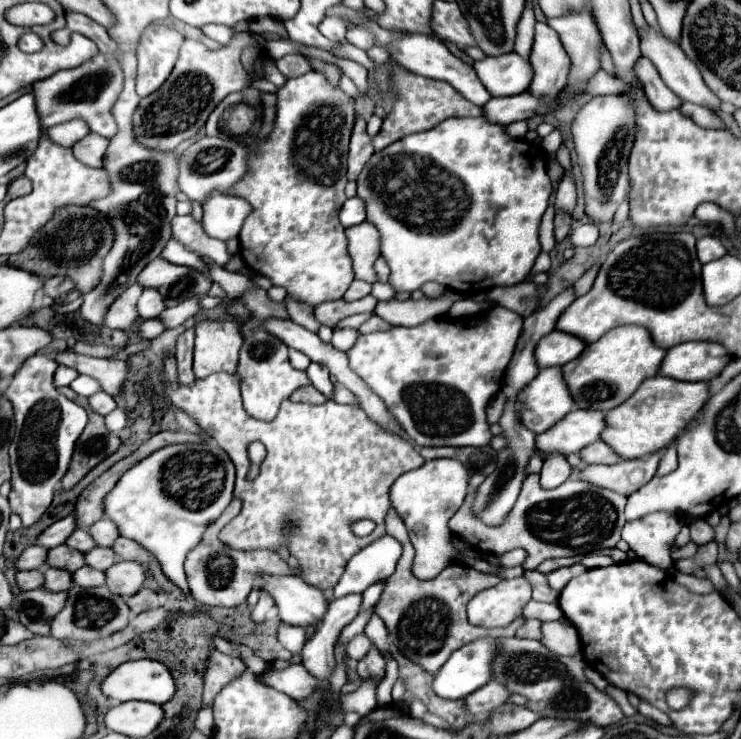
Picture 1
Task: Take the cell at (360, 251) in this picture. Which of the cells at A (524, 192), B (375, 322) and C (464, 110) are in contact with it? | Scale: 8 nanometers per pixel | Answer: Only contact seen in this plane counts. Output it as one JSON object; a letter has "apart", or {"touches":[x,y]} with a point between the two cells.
{"A":{"touches":[379,234]},"B":"apart","C":"apart"}

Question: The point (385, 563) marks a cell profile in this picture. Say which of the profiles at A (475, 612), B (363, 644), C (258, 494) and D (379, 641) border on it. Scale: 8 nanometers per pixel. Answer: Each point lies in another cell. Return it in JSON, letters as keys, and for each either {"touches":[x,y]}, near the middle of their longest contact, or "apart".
{"A":"apart","B":"apart","C":{"touches":[351,558]},"D":"apart"}

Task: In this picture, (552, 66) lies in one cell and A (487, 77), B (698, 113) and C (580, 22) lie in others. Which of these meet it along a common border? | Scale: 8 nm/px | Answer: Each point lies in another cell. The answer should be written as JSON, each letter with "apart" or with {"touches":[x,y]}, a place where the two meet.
{"A":{"touches":[532,72]},"B":"apart","C":{"touches":[564,49]}}

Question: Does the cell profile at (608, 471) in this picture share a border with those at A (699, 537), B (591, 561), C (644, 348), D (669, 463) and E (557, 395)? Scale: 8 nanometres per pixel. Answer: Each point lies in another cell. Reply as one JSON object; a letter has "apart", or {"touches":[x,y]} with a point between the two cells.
{"A":"apart","B":"apart","C":"apart","D":{"touches":[658,464]},"E":"apart"}

